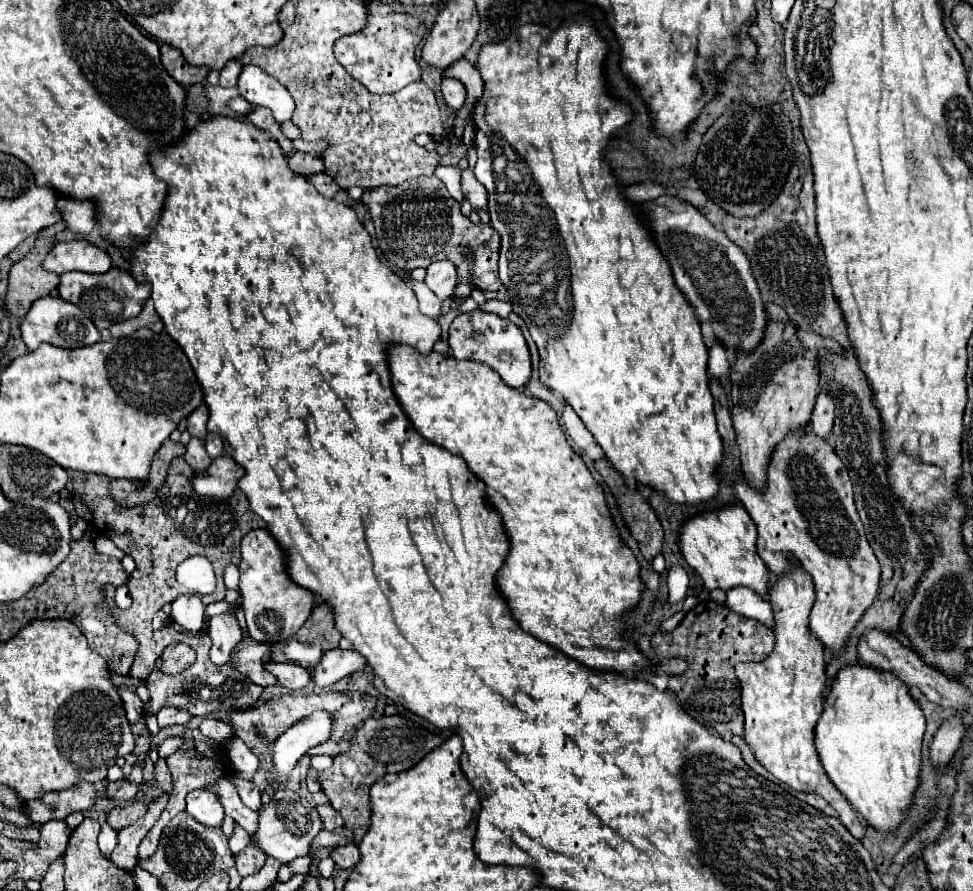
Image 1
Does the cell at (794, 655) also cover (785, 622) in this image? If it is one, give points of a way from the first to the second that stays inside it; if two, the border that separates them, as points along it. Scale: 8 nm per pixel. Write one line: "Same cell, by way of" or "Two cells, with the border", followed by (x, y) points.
Same cell, by way of (790, 646)

